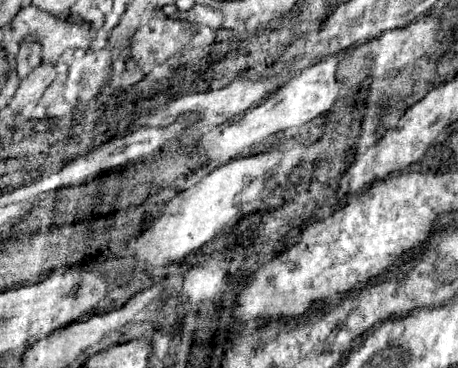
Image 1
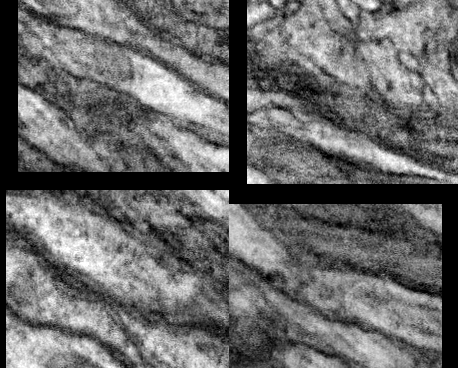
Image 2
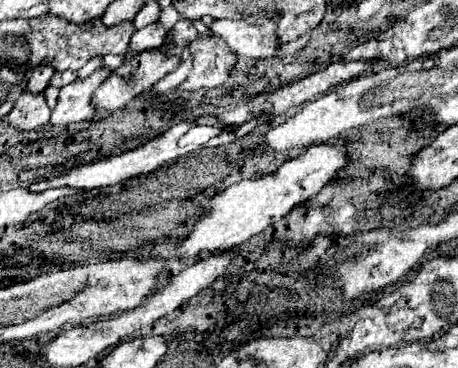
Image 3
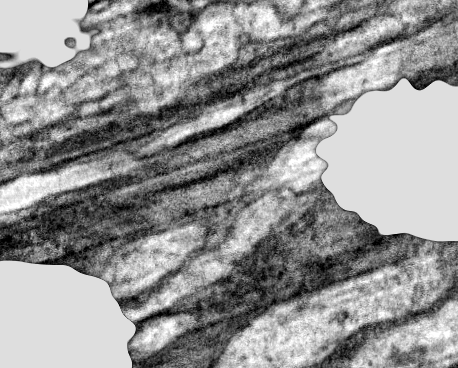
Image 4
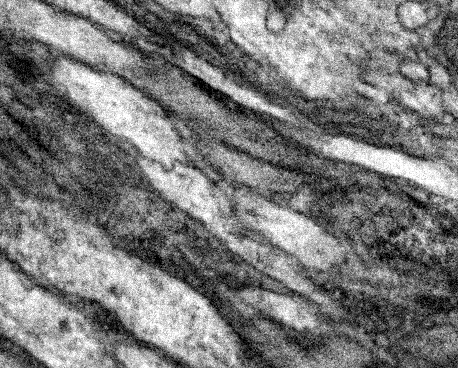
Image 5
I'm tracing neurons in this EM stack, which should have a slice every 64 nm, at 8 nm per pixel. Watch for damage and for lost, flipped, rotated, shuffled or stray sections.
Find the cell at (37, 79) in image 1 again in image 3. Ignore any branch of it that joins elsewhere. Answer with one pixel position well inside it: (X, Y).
(29, 112)

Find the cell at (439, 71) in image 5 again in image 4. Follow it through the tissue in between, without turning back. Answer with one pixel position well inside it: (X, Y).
(27, 86)

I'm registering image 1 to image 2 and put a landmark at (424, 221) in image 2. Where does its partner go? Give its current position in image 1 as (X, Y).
(19, 217)

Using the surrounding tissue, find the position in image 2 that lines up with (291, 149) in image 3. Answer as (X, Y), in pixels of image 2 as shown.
(186, 117)

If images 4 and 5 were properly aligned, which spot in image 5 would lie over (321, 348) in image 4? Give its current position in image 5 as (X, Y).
(137, 324)

